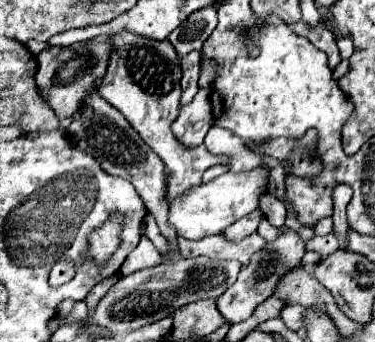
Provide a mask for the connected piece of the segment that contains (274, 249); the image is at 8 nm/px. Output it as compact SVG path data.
M283 227L283 233L275 241L269 241L261 251L257 251L257 255L253 255L249 265L241 267L241 273L239 273L237 281L221 295L221 299L217 299L217 307L219 307L221 315L231 323L249 319L253 315L255 307L275 293L281 277L301 265L301 259L305 255L305 251L307 249L305 249L303 239L293 229Z

